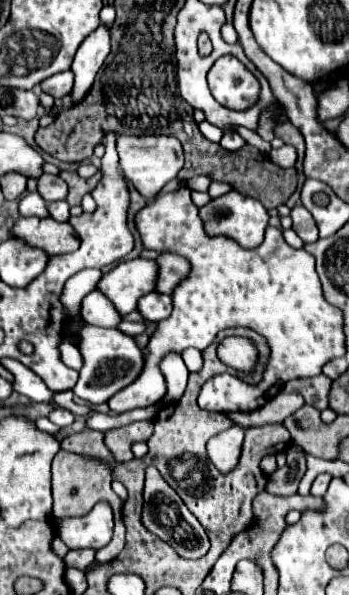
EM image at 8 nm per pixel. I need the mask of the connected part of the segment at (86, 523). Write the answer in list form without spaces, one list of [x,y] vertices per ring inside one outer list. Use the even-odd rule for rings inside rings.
[[[97,502],[93,506],[93,510],[87,512],[85,516],[53,518],[51,522],[53,522],[53,536],[61,538],[67,544],[67,548],[93,548],[93,550],[99,550],[113,536],[113,514],[111,514],[111,506],[107,502]]]

